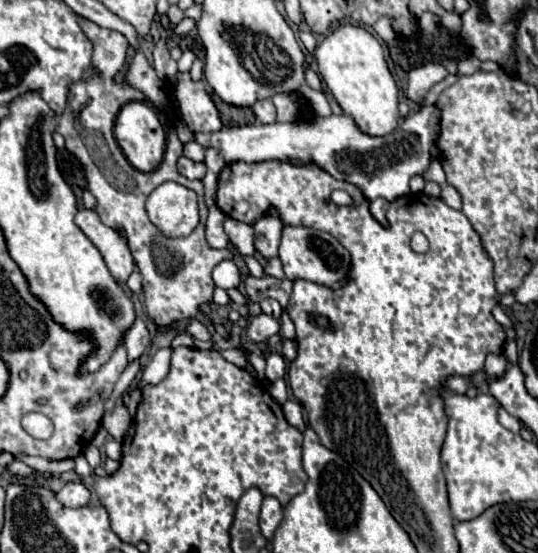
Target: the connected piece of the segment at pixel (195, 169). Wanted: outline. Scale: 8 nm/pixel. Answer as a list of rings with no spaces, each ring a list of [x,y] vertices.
[[[181,157],[177,161],[177,167],[179,167],[179,173],[185,175],[187,179],[203,179],[205,169],[207,169],[205,163],[195,163],[195,161],[187,159],[187,157]]]

